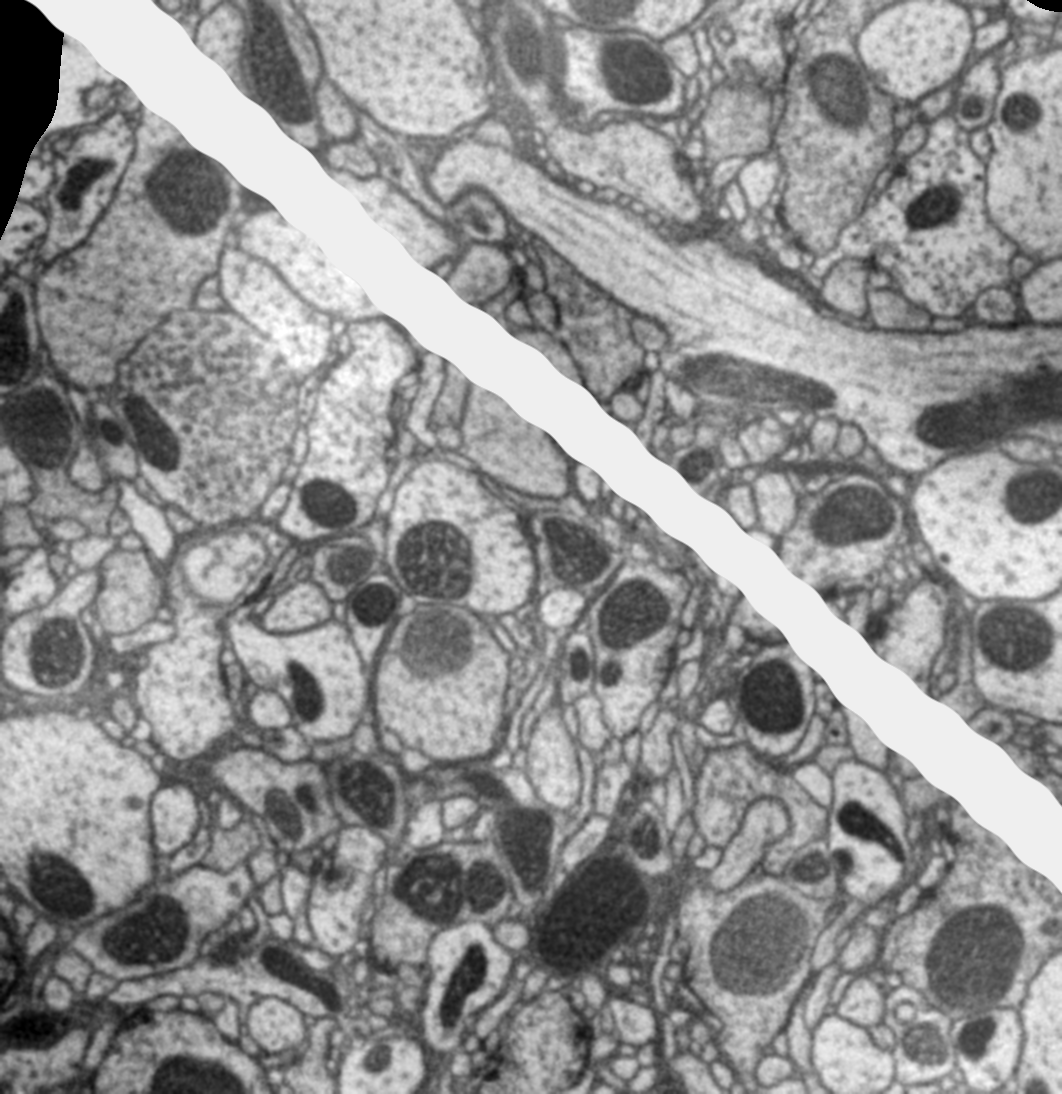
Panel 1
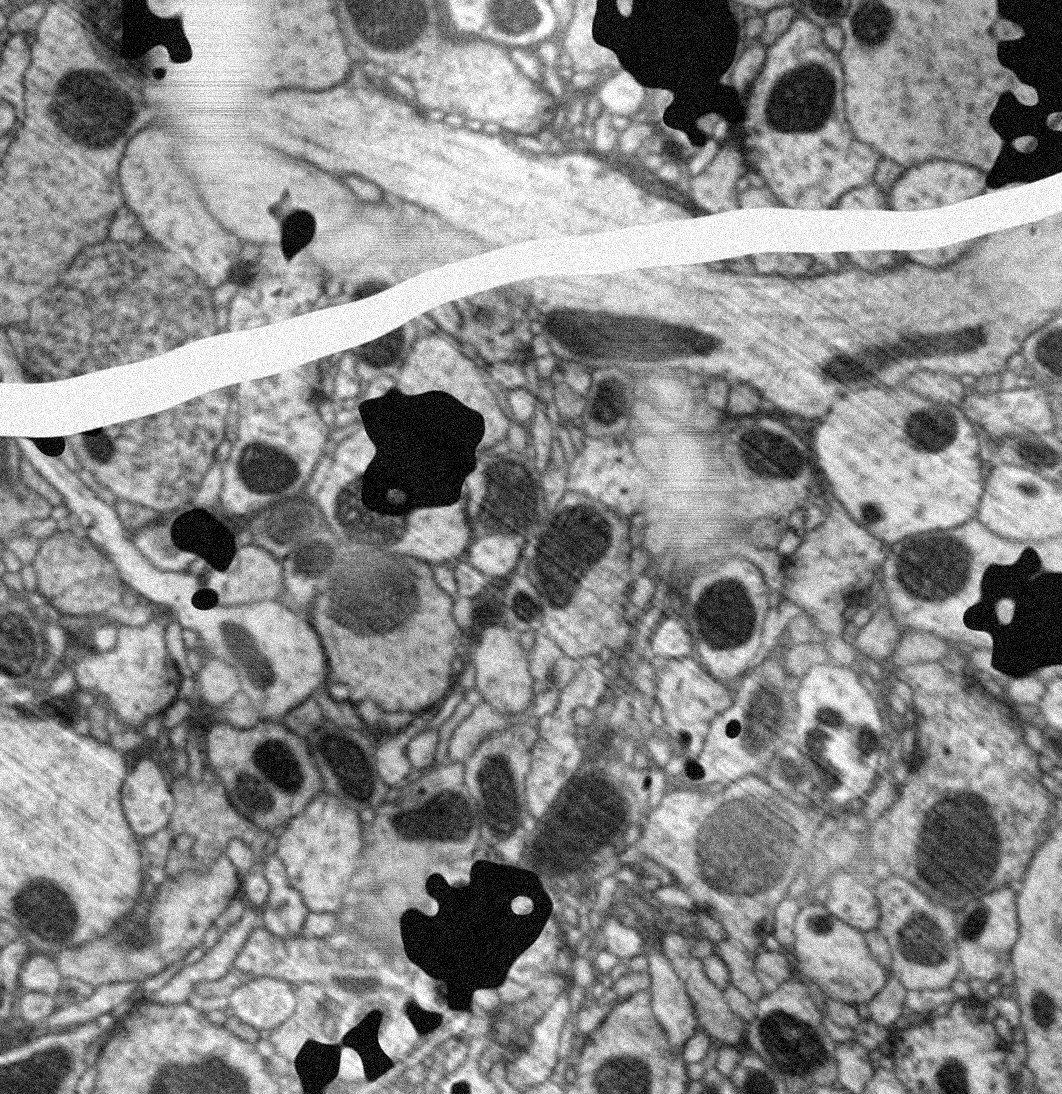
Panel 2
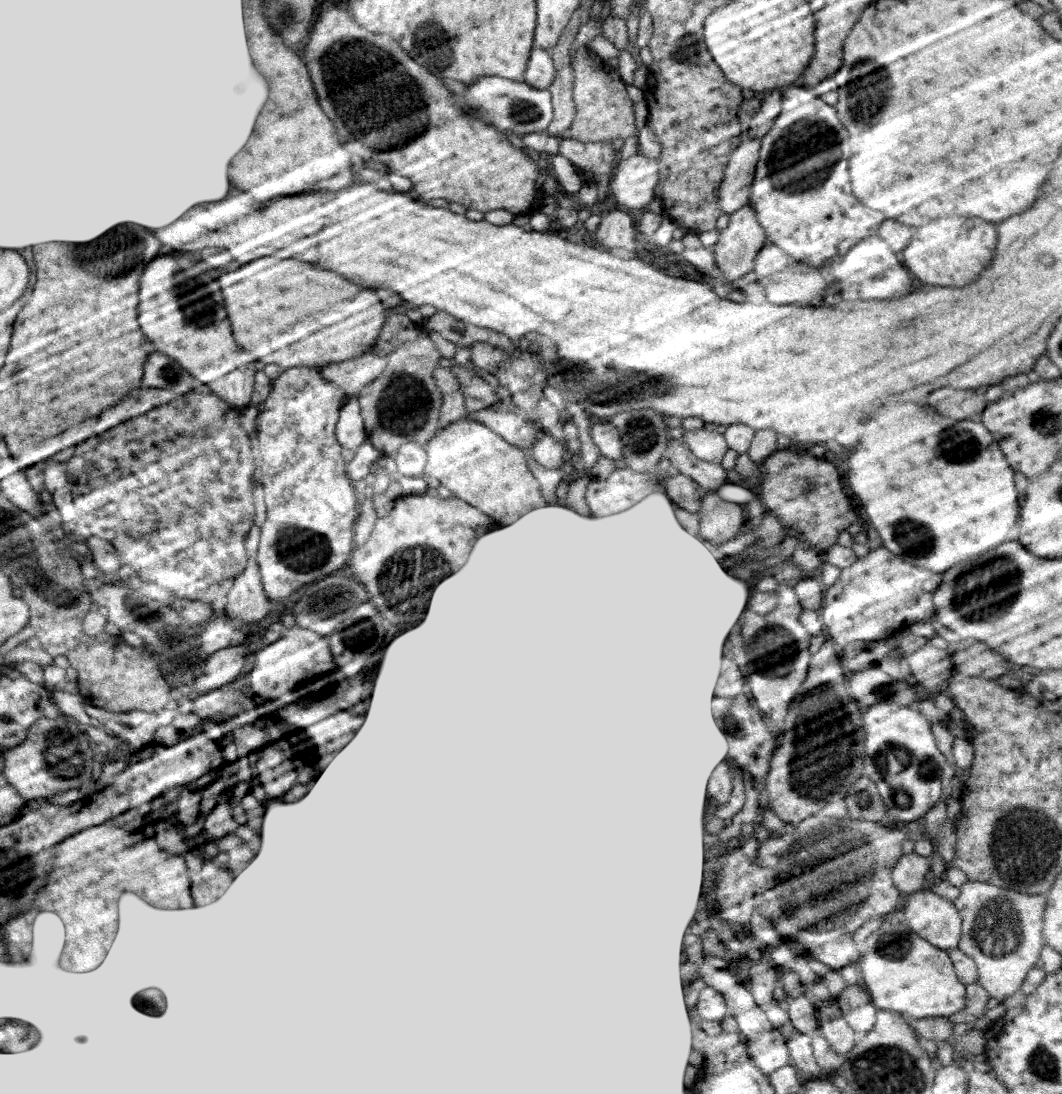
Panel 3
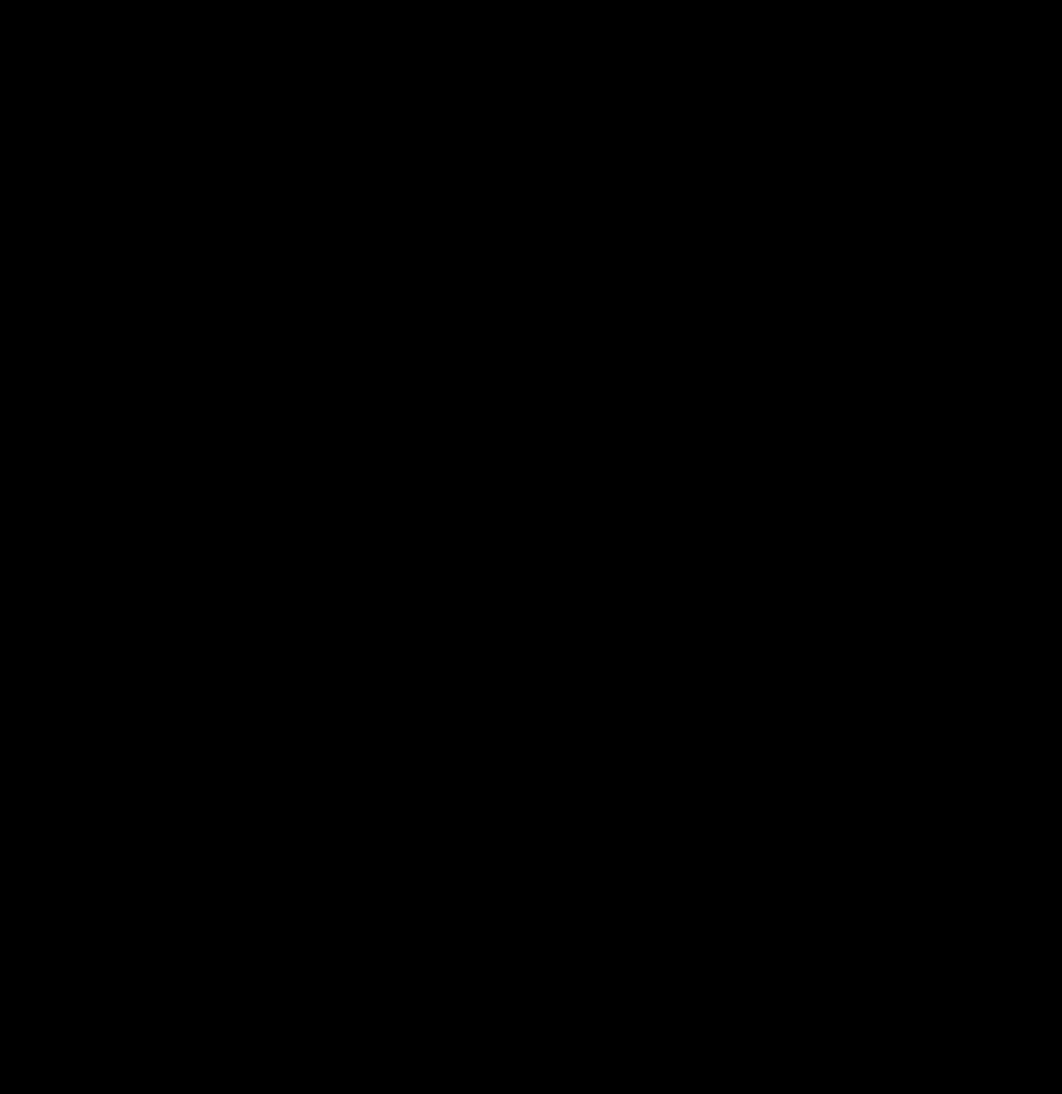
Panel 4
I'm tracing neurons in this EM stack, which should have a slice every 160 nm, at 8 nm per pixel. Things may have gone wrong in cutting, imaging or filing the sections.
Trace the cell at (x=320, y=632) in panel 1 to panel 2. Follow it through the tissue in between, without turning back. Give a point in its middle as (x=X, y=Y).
(x=280, y=663)

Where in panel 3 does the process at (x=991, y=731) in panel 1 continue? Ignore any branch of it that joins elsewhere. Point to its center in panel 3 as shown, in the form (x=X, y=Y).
(x=971, y=657)

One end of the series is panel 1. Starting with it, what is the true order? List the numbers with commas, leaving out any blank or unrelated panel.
1, 2, 3

